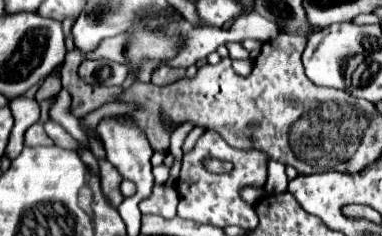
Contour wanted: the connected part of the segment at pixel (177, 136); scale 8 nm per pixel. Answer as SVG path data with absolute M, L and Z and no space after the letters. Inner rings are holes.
M186 122L180 125L171 135L169 153L174 156L174 165L170 169L170 176L166 183L169 187L174 187L179 177L181 168L181 159L183 158L182 145L188 133L192 130L193 124Z

